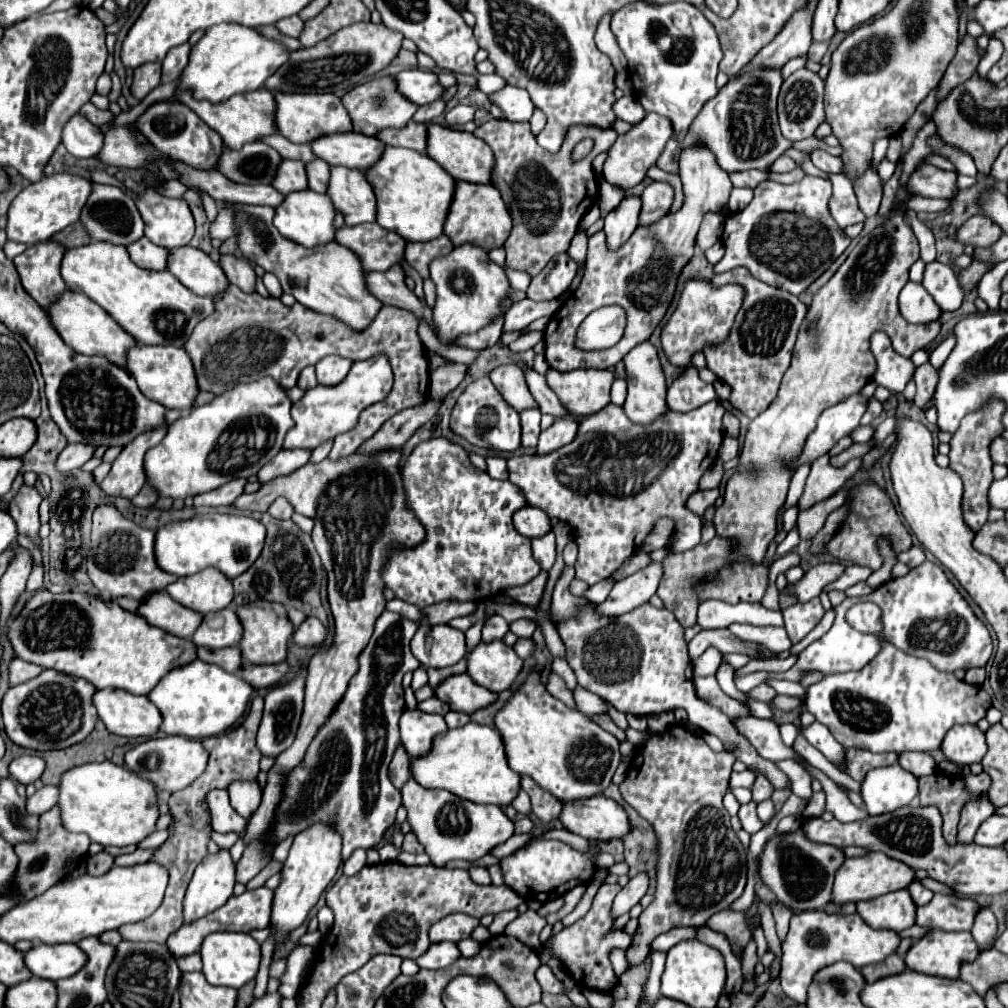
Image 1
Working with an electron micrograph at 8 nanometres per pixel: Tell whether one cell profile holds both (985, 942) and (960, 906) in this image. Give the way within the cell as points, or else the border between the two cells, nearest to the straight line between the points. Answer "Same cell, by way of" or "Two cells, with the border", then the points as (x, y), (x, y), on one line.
Two cells, with the border (971, 932), (972, 927), (974, 926), (975, 916), (978, 915), (978, 913), (982, 910), (982, 906)

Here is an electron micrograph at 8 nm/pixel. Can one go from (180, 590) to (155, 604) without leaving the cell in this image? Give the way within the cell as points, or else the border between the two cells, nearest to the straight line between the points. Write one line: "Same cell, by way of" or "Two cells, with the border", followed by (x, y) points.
Two cells, with the border (165, 590), (174, 601), (204, 614)

